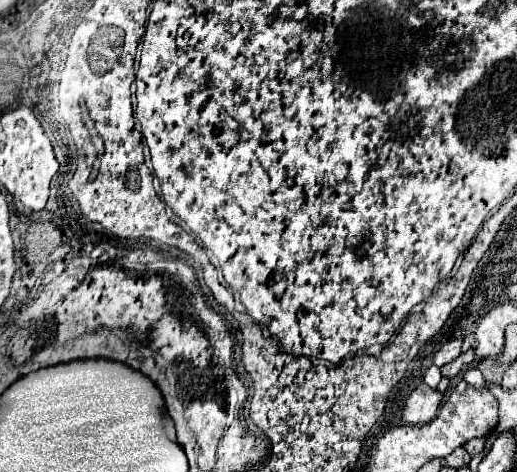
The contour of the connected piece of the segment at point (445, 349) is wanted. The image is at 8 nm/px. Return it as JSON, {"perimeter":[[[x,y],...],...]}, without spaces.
{"perimeter":[[[451,339],[451,341],[447,341],[437,353],[435,353],[435,365],[437,367],[443,367],[445,363],[449,363],[449,361],[453,361],[455,357],[459,357],[459,353],[461,353],[461,339]]]}

